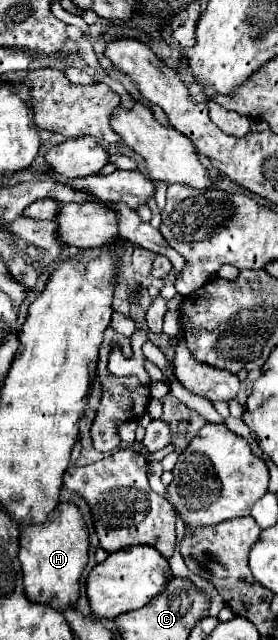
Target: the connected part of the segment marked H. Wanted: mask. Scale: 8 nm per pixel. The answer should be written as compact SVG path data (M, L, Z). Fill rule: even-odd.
M59 504L43 526L33 524L23 528L19 544L19 562L23 568L23 584L29 600L37 604L49 604L59 612L75 606L79 600L79 578L87 566L89 550L87 528L79 508L73 504Z

